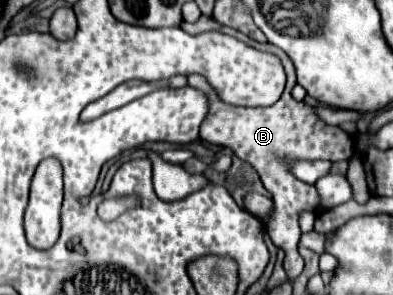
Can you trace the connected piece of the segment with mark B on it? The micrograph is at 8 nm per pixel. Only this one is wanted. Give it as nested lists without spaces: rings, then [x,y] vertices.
[[[203,17],[197,23],[181,23],[181,29],[185,33],[203,33],[203,31],[219,31],[219,33],[231,33],[233,37],[237,37],[239,41],[247,43],[249,47],[255,47],[259,51],[267,51],[273,53],[281,59],[285,73],[287,73],[287,87],[281,95],[281,99],[271,105],[271,107],[237,107],[237,105],[229,105],[225,101],[221,101],[221,97],[213,90],[204,77],[198,74],[191,74],[187,77],[188,85],[191,87],[199,87],[203,91],[211,103],[211,111],[205,117],[203,125],[201,125],[201,133],[199,137],[207,143],[213,145],[221,145],[221,147],[229,147],[241,161],[247,161],[261,177],[263,187],[271,193],[273,197],[273,205],[275,205],[275,215],[269,221],[267,233],[271,237],[271,241],[285,251],[285,271],[287,275],[293,279],[303,271],[303,257],[297,251],[299,245],[299,217],[305,211],[311,213],[319,213],[319,193],[315,189],[315,185],[309,183],[301,183],[299,179],[295,179],[285,165],[279,161],[279,157],[287,157],[287,159],[329,159],[329,161],[341,161],[341,159],[349,159],[353,153],[353,137],[347,135],[343,129],[333,127],[323,123],[311,105],[295,101],[291,97],[291,89],[295,85],[295,69],[291,59],[275,45],[269,43],[257,43],[253,39],[249,39],[247,35],[223,27],[219,25],[213,17]]]

